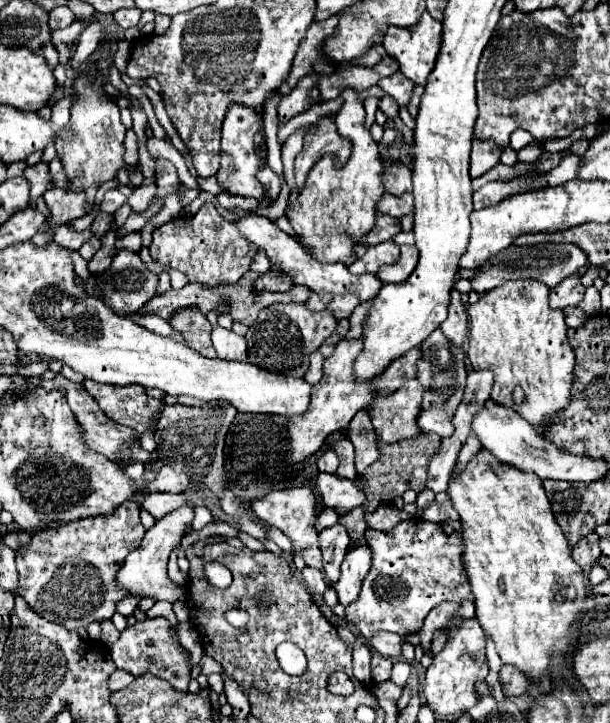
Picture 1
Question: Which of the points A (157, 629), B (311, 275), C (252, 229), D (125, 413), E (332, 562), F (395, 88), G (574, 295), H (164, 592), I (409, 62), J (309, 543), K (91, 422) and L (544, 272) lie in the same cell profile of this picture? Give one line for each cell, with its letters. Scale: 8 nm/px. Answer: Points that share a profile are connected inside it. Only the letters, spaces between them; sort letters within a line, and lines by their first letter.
A
B C
D
E
F
G
H
I
J
K
L

